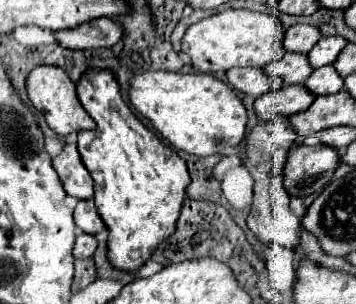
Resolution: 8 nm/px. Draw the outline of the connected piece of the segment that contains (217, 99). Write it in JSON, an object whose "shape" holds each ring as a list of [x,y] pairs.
{"shape":[[[142,72],[130,80],[130,100],[176,150],[194,156],[212,156],[224,148],[234,148],[246,136],[248,112],[242,98],[228,82],[212,74]]]}

